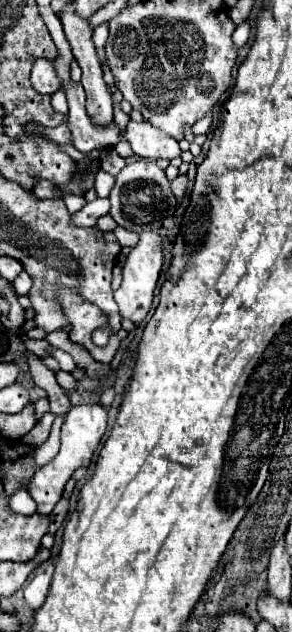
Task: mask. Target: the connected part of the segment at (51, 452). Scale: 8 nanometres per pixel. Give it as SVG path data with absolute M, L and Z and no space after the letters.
M67 413L56 416L47 441L36 448L33 461L35 461L38 467L48 464L58 454L60 448L60 430L66 415Z

